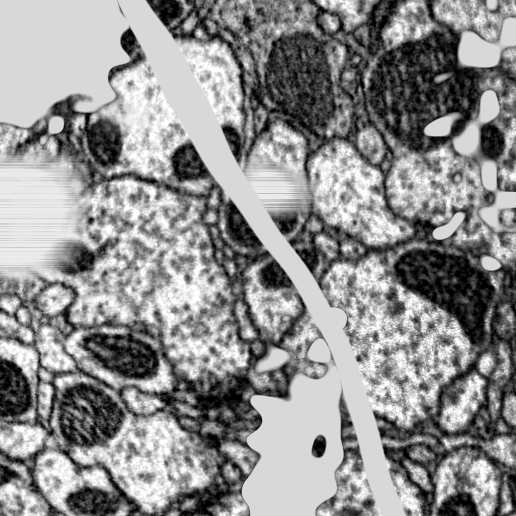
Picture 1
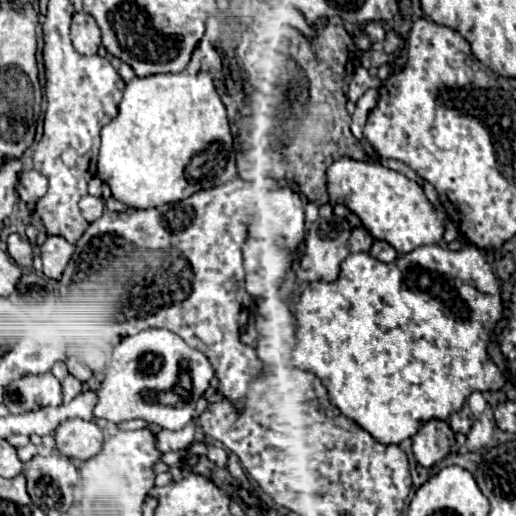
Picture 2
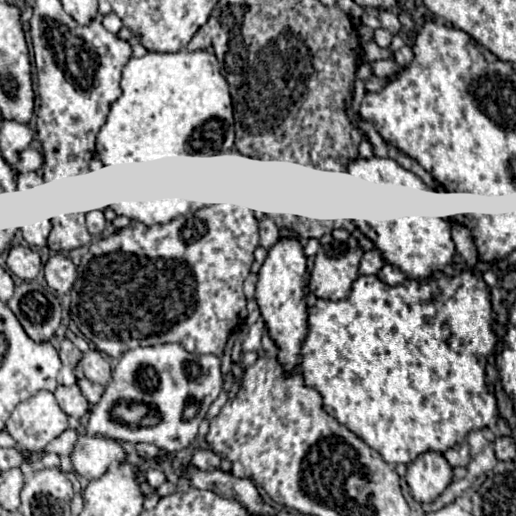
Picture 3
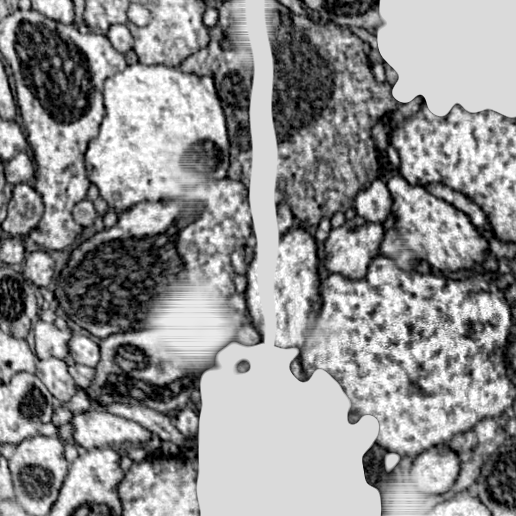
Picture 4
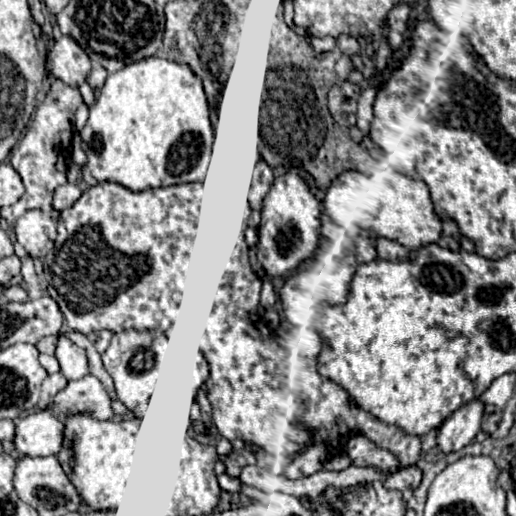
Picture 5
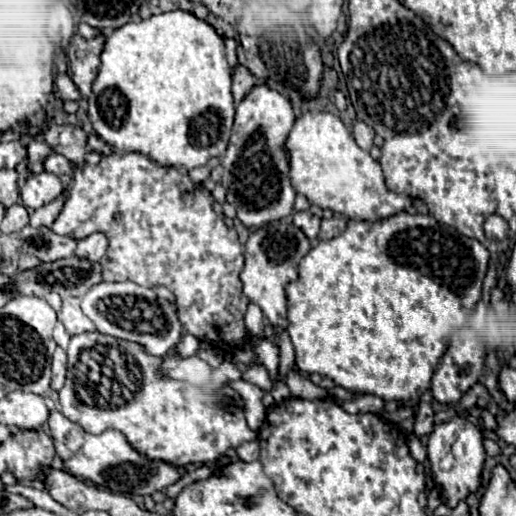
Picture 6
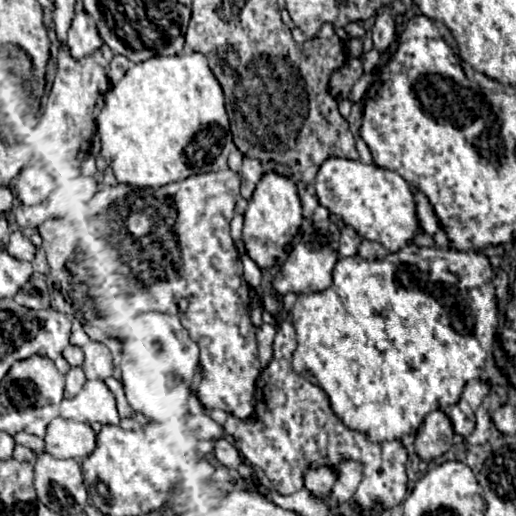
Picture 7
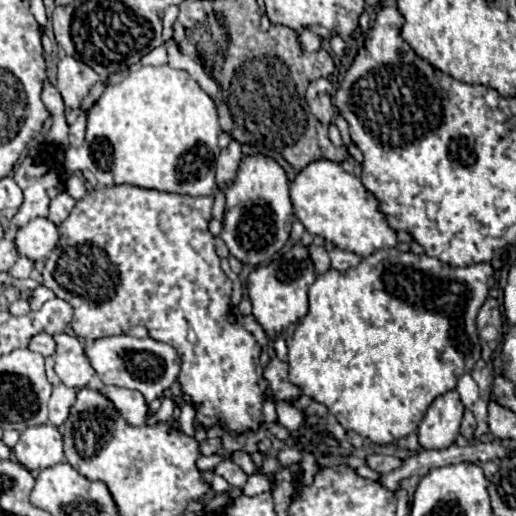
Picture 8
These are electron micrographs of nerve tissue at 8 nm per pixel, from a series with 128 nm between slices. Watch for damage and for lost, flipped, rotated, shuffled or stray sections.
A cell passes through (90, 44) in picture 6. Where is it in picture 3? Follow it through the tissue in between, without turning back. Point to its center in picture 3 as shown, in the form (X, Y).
(79, 2)

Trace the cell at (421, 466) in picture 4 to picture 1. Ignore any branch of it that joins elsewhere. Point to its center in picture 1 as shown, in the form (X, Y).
(462, 401)

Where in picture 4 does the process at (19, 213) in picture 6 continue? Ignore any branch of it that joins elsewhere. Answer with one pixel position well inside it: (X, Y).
(11, 251)

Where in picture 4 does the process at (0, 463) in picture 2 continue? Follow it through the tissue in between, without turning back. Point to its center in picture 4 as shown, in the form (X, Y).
(1, 482)

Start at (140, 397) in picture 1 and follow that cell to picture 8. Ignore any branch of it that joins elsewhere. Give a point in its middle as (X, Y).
(132, 405)

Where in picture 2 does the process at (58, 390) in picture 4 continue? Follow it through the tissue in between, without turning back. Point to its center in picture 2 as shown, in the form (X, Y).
(72, 387)

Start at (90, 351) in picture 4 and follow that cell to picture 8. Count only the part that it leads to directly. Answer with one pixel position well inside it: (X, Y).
(71, 367)

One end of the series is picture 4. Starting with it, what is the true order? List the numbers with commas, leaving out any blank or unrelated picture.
4, 3, 2, 7, 5, 8, 1, 6

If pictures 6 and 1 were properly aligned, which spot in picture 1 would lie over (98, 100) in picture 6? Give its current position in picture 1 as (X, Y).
(91, 128)

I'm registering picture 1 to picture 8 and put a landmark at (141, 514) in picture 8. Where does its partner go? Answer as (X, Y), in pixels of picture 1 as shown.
(132, 508)

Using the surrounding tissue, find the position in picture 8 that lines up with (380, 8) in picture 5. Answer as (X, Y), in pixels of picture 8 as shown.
(354, 4)

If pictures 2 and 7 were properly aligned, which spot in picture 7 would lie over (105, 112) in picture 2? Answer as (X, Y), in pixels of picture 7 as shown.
(102, 96)

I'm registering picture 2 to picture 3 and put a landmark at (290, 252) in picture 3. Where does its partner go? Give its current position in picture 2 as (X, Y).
(288, 223)

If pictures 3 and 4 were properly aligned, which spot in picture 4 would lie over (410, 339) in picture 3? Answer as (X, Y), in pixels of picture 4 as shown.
(425, 326)

